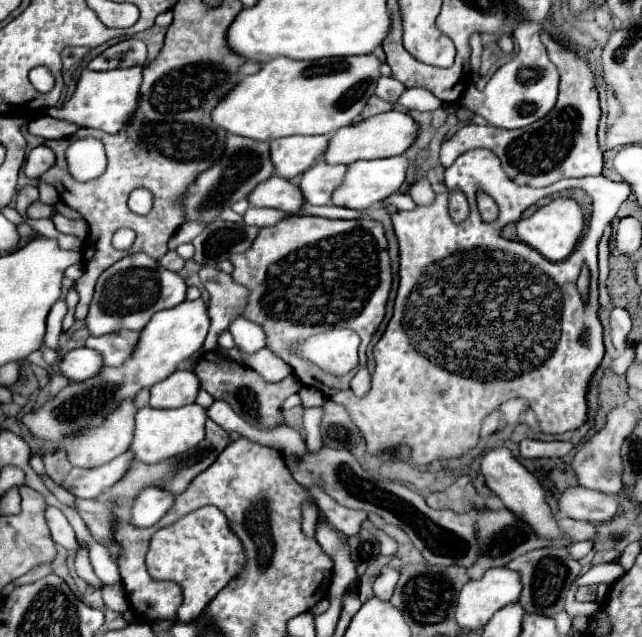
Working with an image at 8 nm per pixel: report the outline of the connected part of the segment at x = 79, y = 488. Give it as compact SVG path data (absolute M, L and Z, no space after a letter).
M125 452L115 460L111 460L109 464L103 464L101 468L93 468L93 470L73 468L61 486L67 488L77 498L99 498L103 490L111 488L119 478L123 478L131 460L133 454Z

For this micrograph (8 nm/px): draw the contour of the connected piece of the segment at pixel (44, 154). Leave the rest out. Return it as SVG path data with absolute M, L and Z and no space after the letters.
M37 146L37 148L33 148L33 150L29 152L29 156L27 156L25 174L27 174L27 178L29 178L31 174L35 174L35 176L39 178L39 176L41 176L43 172L47 172L53 164L55 164L55 152L53 152L51 148L47 148L47 146Z

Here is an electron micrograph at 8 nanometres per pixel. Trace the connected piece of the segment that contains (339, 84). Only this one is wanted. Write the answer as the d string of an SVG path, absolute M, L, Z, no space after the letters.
M373 54L367 56L347 56L347 58L323 58L323 60L291 60L291 58L275 58L261 66L261 70L253 76L245 76L235 84L223 100L213 108L211 120L227 130L229 134L237 134L251 140L271 142L283 136L317 136L317 134L333 134L335 130L353 124L353 120L361 114L365 102L375 92L375 82L381 76L379 60Z

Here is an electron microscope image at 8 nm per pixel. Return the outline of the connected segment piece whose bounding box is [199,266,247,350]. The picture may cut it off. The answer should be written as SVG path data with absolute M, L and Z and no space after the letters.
M203 266L199 270L199 278L203 288L211 296L211 304L209 304L211 330L203 346L207 350L213 350L217 346L217 336L229 326L233 318L241 316L243 304L247 302L247 288L235 284L229 274L213 266Z

